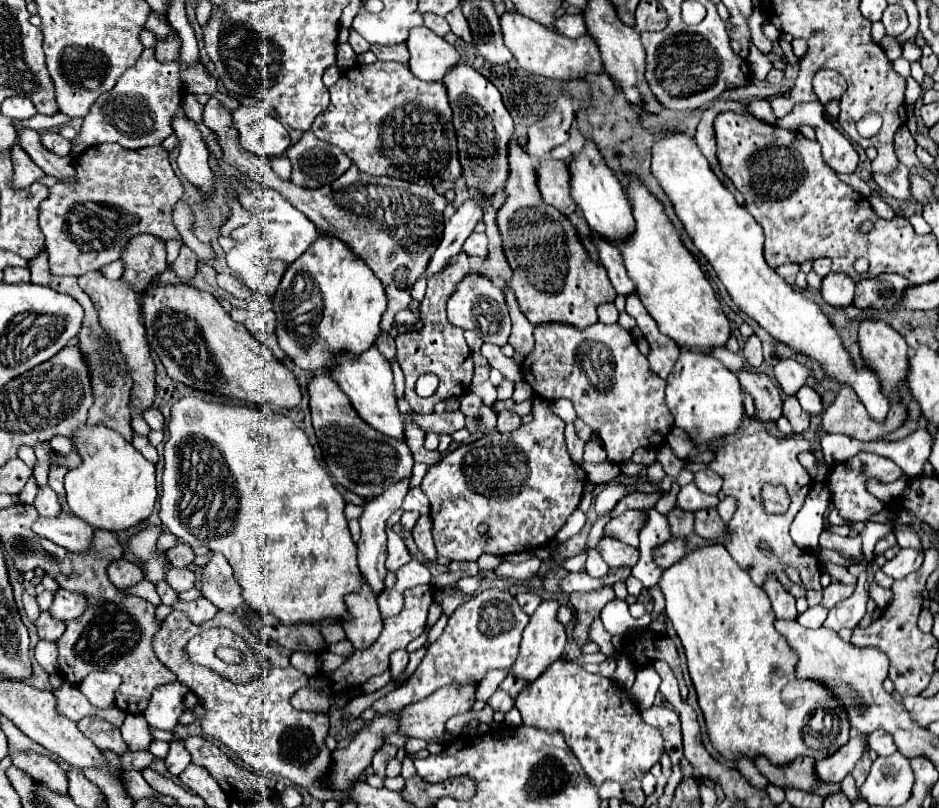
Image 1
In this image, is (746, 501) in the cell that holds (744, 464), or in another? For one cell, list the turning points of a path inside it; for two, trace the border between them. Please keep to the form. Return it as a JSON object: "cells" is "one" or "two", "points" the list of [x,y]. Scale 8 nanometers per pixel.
{"cells":"one","points":[[745,483]]}

